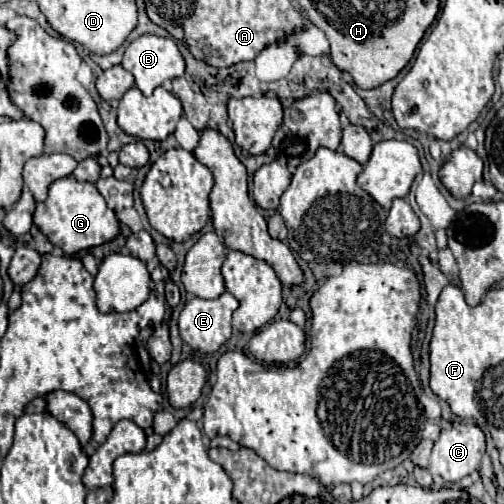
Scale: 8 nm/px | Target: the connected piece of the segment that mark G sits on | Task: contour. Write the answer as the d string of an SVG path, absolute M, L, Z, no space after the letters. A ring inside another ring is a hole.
M73 176L61 178L51 184L49 198L45 202L39 202L35 208L33 224L53 246L59 246L69 256L91 250L119 236L119 222L113 212L107 212L107 204L95 184L77 182Z

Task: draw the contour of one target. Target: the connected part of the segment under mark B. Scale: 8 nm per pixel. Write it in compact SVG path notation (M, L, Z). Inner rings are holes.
M139 36L133 40L123 56L121 66L133 74L135 86L151 96L165 80L179 78L185 72L185 60L171 38Z

